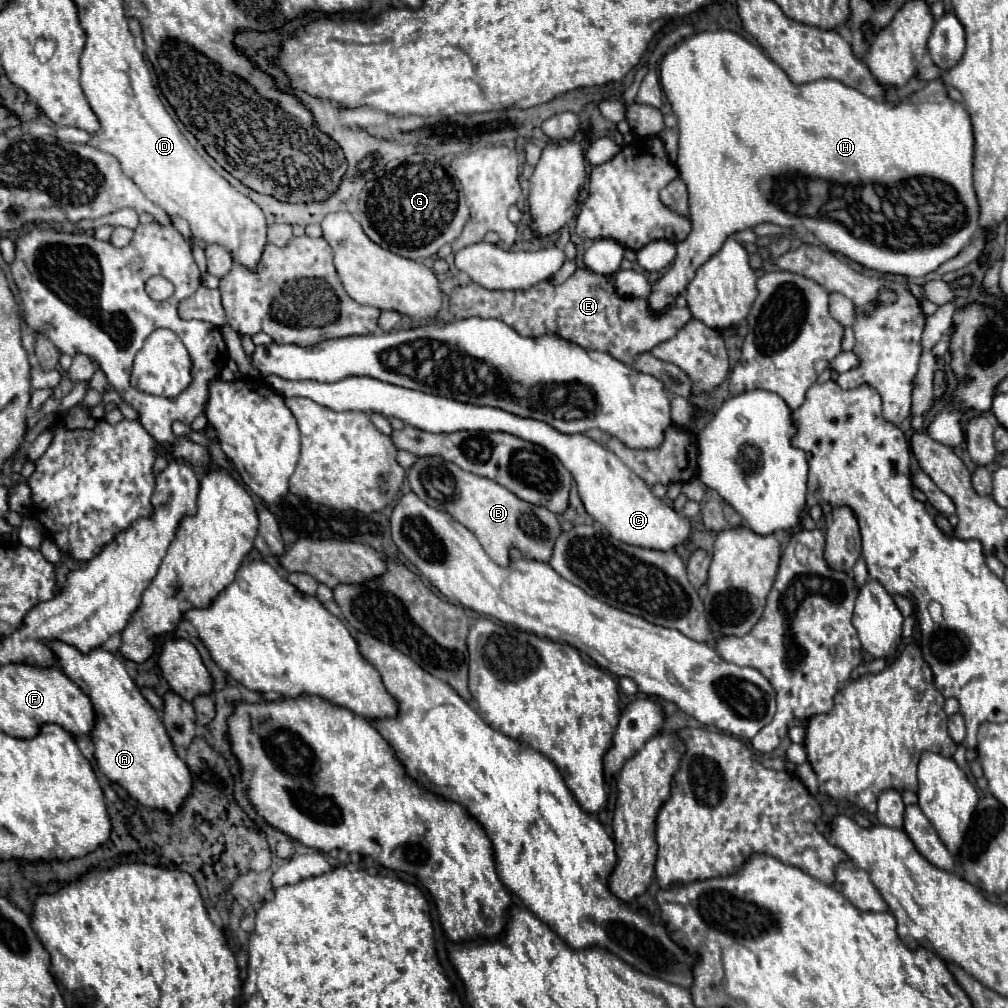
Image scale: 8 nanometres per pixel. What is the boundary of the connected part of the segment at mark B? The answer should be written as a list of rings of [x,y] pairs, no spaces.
[[[435,456],[417,458],[417,462],[407,472],[407,480],[411,490],[423,502],[427,502],[437,510],[449,512],[455,520],[459,520],[465,528],[469,528],[477,536],[487,556],[499,566],[507,566],[509,562],[507,550],[511,546],[519,548],[523,556],[531,560],[547,562],[553,544],[561,534],[557,516],[551,514],[547,508],[523,502],[507,488],[499,486],[497,482],[465,472],[453,462],[445,462],[443,458],[435,458]]]

